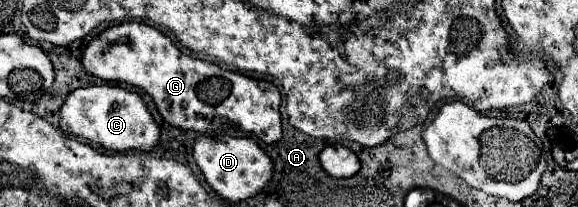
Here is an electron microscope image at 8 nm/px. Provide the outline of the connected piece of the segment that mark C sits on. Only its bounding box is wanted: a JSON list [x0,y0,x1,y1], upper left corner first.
[60,84,160,152]

